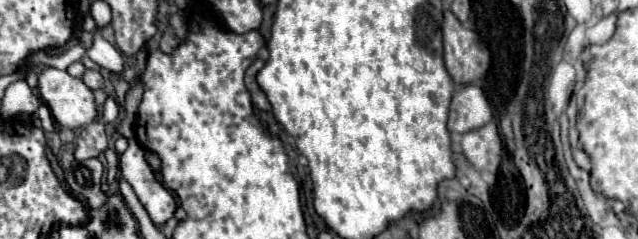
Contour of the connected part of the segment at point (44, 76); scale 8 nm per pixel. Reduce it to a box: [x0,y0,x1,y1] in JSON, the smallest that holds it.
[39,67,97,129]

